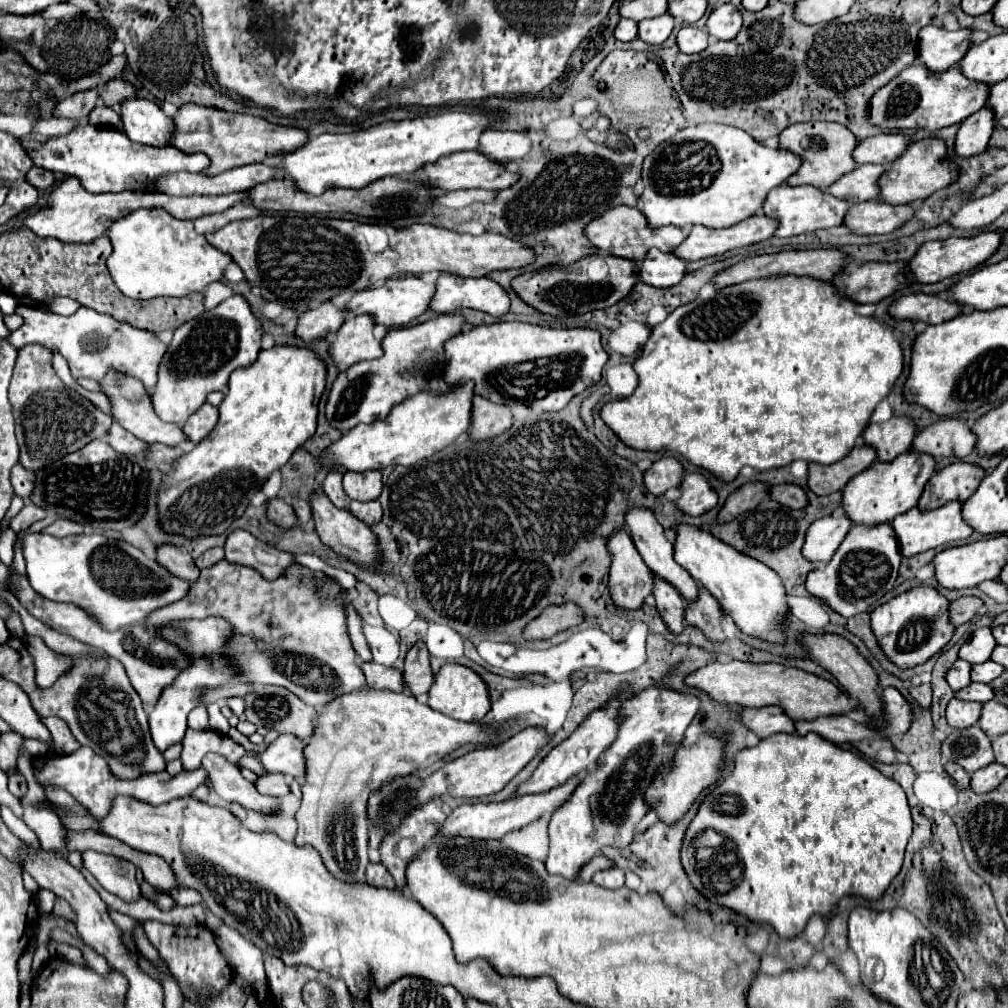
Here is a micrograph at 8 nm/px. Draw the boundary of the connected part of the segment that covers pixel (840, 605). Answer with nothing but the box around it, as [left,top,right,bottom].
[805,523,901,619]

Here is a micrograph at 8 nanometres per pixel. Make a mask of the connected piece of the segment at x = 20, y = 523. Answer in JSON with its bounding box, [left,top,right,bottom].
[10,503,46,533]

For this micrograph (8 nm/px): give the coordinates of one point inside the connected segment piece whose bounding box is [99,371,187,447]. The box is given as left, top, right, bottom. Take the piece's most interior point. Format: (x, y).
(131, 407)

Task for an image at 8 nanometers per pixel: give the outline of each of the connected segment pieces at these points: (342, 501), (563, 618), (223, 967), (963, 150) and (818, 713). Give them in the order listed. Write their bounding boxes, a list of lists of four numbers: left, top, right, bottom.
[[323,471,349,509],[523,601,585,641],[143,921,231,1005],[953,107,995,157],[685,661,853,719]]

